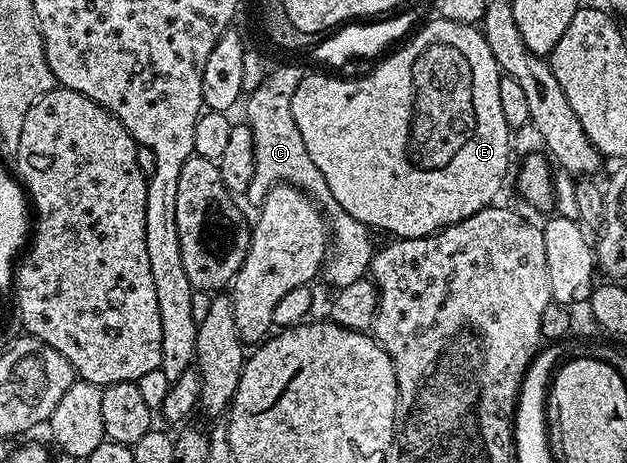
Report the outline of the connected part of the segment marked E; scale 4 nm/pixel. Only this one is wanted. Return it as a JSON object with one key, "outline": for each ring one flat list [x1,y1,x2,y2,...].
{"outline":[[444,19,432,20,426,20,404,44,394,48,388,56,381,59,386,61,378,60,378,65,366,77,357,77,354,81,340,81,337,77,324,77,321,73,313,73,310,77,308,74,302,76,299,87,295,87,295,95,291,99,291,115,295,115,299,135,303,135,303,143,307,143,307,155,311,155,311,163,315,163,319,171,323,171,323,179,327,179,331,195,335,195,337,202,355,219,359,219,374,230,386,229,387,232,393,233,389,235,397,239,427,237,439,229,446,229,449,225,475,215,481,209,490,208,496,202,493,200,496,199,497,192,505,181,505,172,509,169,511,130,503,119,502,104,499,103,499,85,503,74,497,67,495,55,491,55,491,47,487,47,484,32,472,25]]}

